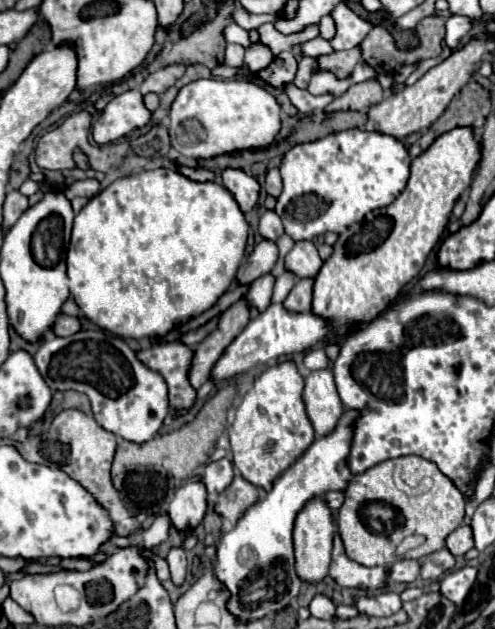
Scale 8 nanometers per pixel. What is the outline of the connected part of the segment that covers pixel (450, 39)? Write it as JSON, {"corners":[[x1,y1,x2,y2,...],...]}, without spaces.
{"corners":[[450,16,446,18,446,44,448,48,458,48,460,38,470,30,472,20,468,16]]}

